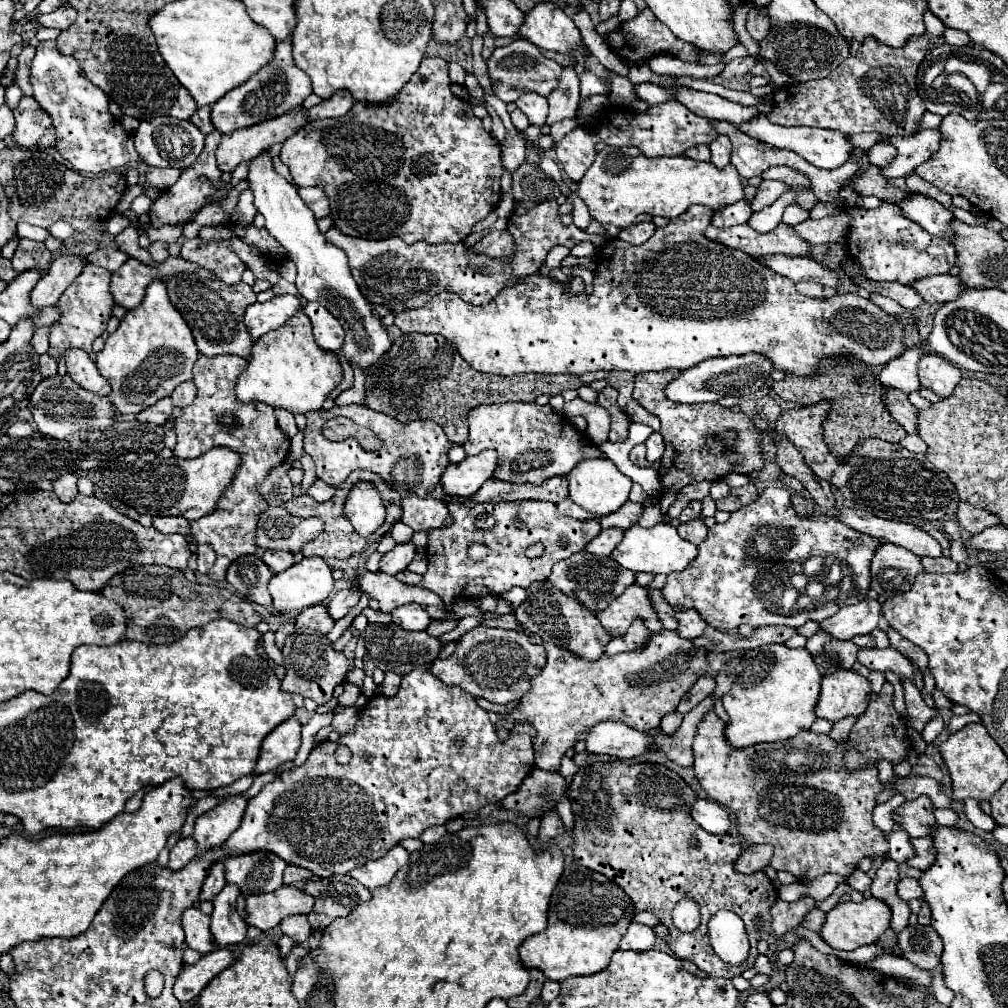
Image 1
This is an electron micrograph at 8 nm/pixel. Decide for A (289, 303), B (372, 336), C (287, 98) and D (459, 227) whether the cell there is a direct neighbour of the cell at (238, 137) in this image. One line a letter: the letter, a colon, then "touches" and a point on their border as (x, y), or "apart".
A: apart
B: touches (259, 154)
C: touches (263, 121)
D: touches (296, 132)

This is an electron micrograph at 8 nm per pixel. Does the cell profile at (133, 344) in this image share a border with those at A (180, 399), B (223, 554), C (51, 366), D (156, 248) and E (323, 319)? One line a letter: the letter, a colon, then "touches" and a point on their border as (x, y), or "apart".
A: touches (179, 384)
B: touches (192, 366)
C: apart
D: apart
E: apart

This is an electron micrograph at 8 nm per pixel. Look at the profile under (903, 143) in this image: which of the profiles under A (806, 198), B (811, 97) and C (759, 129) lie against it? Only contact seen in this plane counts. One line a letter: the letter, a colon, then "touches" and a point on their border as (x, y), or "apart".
A: apart
B: touches (904, 135)
C: apart

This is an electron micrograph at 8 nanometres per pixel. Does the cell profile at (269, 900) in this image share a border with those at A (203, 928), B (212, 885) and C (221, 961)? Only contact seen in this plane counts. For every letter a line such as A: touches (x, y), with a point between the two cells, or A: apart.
A: apart
B: apart
C: apart

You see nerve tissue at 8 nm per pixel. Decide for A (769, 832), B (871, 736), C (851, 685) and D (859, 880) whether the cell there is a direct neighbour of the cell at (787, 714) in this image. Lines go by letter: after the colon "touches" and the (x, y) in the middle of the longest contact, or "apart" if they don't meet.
A: touches (759, 742)
B: apart
C: touches (818, 698)
D: apart

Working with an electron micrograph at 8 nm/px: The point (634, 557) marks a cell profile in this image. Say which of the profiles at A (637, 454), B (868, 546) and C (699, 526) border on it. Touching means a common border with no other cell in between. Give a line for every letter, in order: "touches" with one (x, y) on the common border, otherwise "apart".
A: apart
B: touches (688, 564)
C: touches (685, 538)

